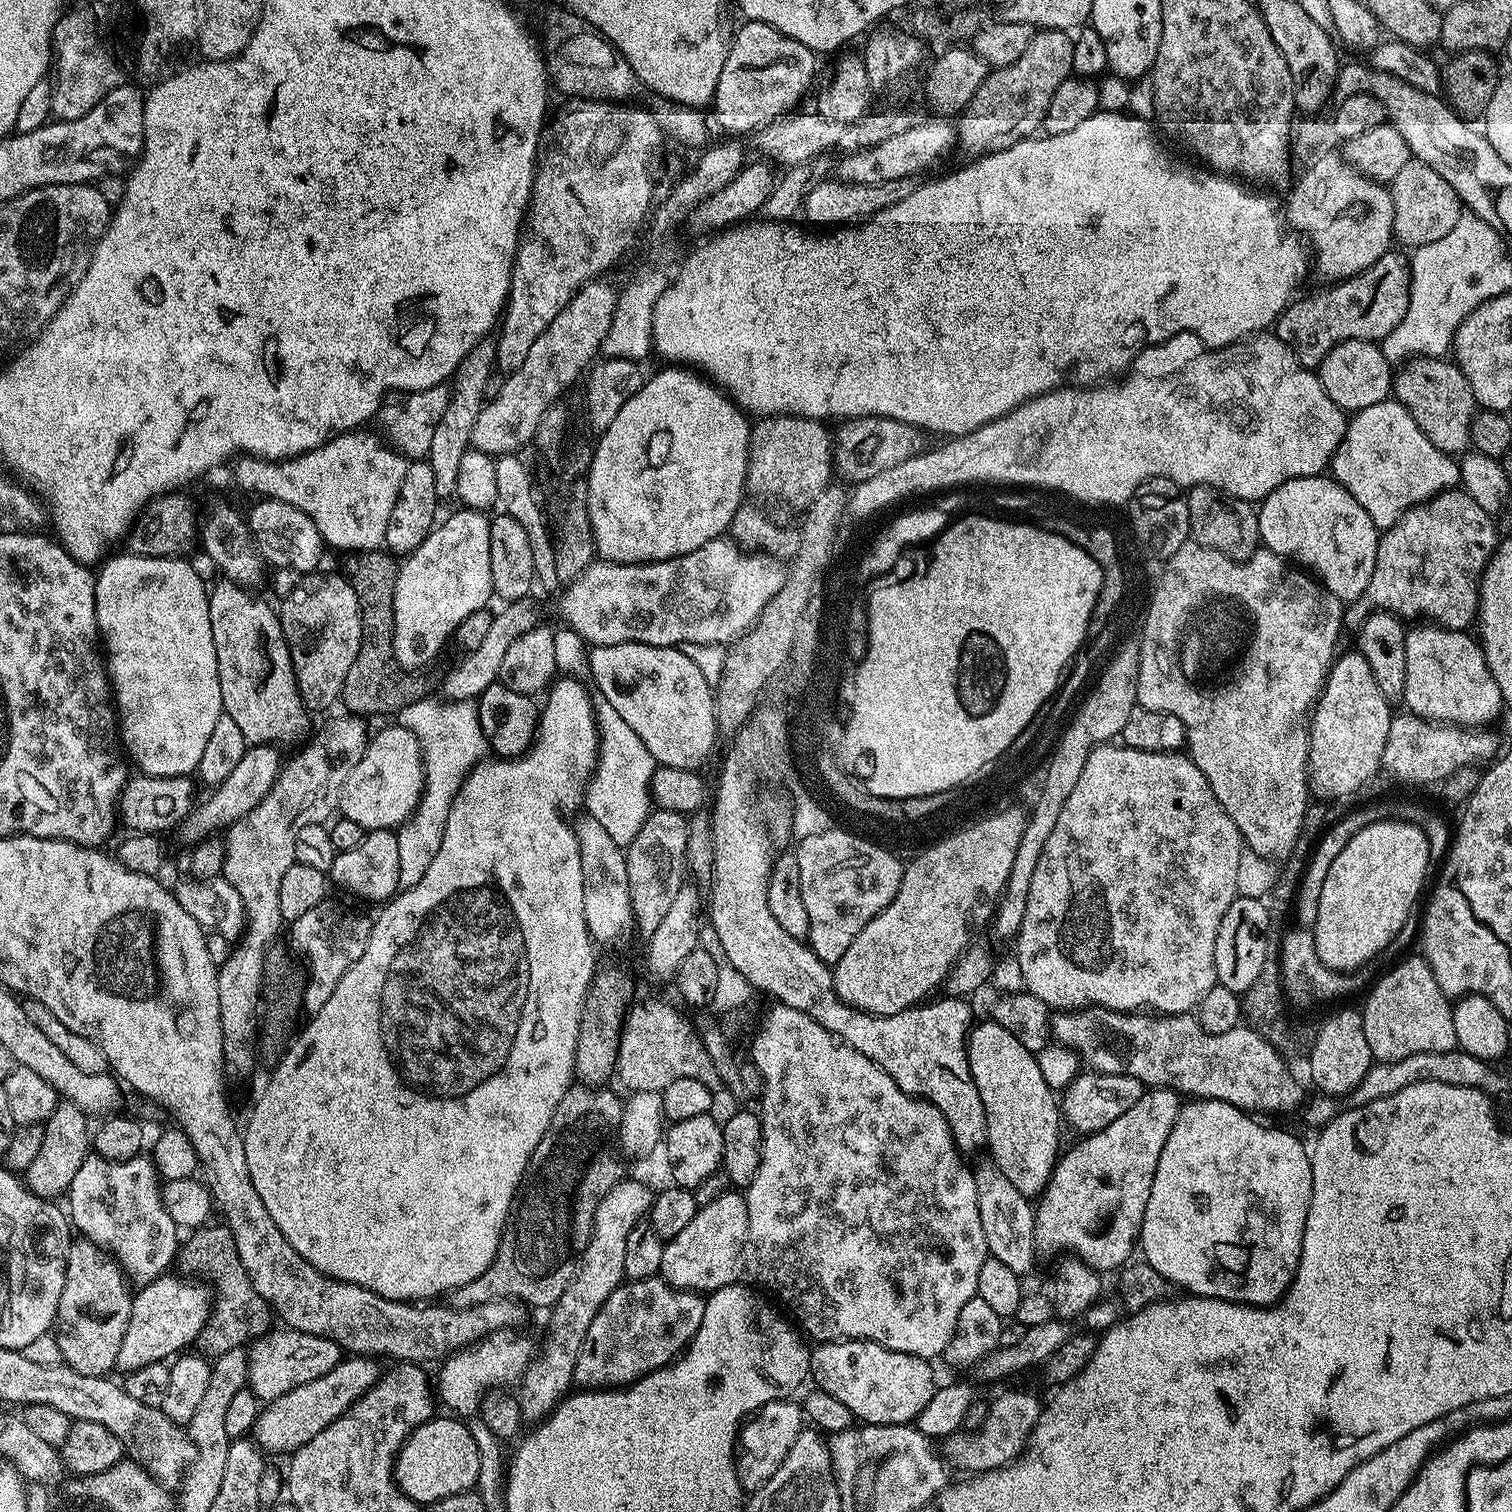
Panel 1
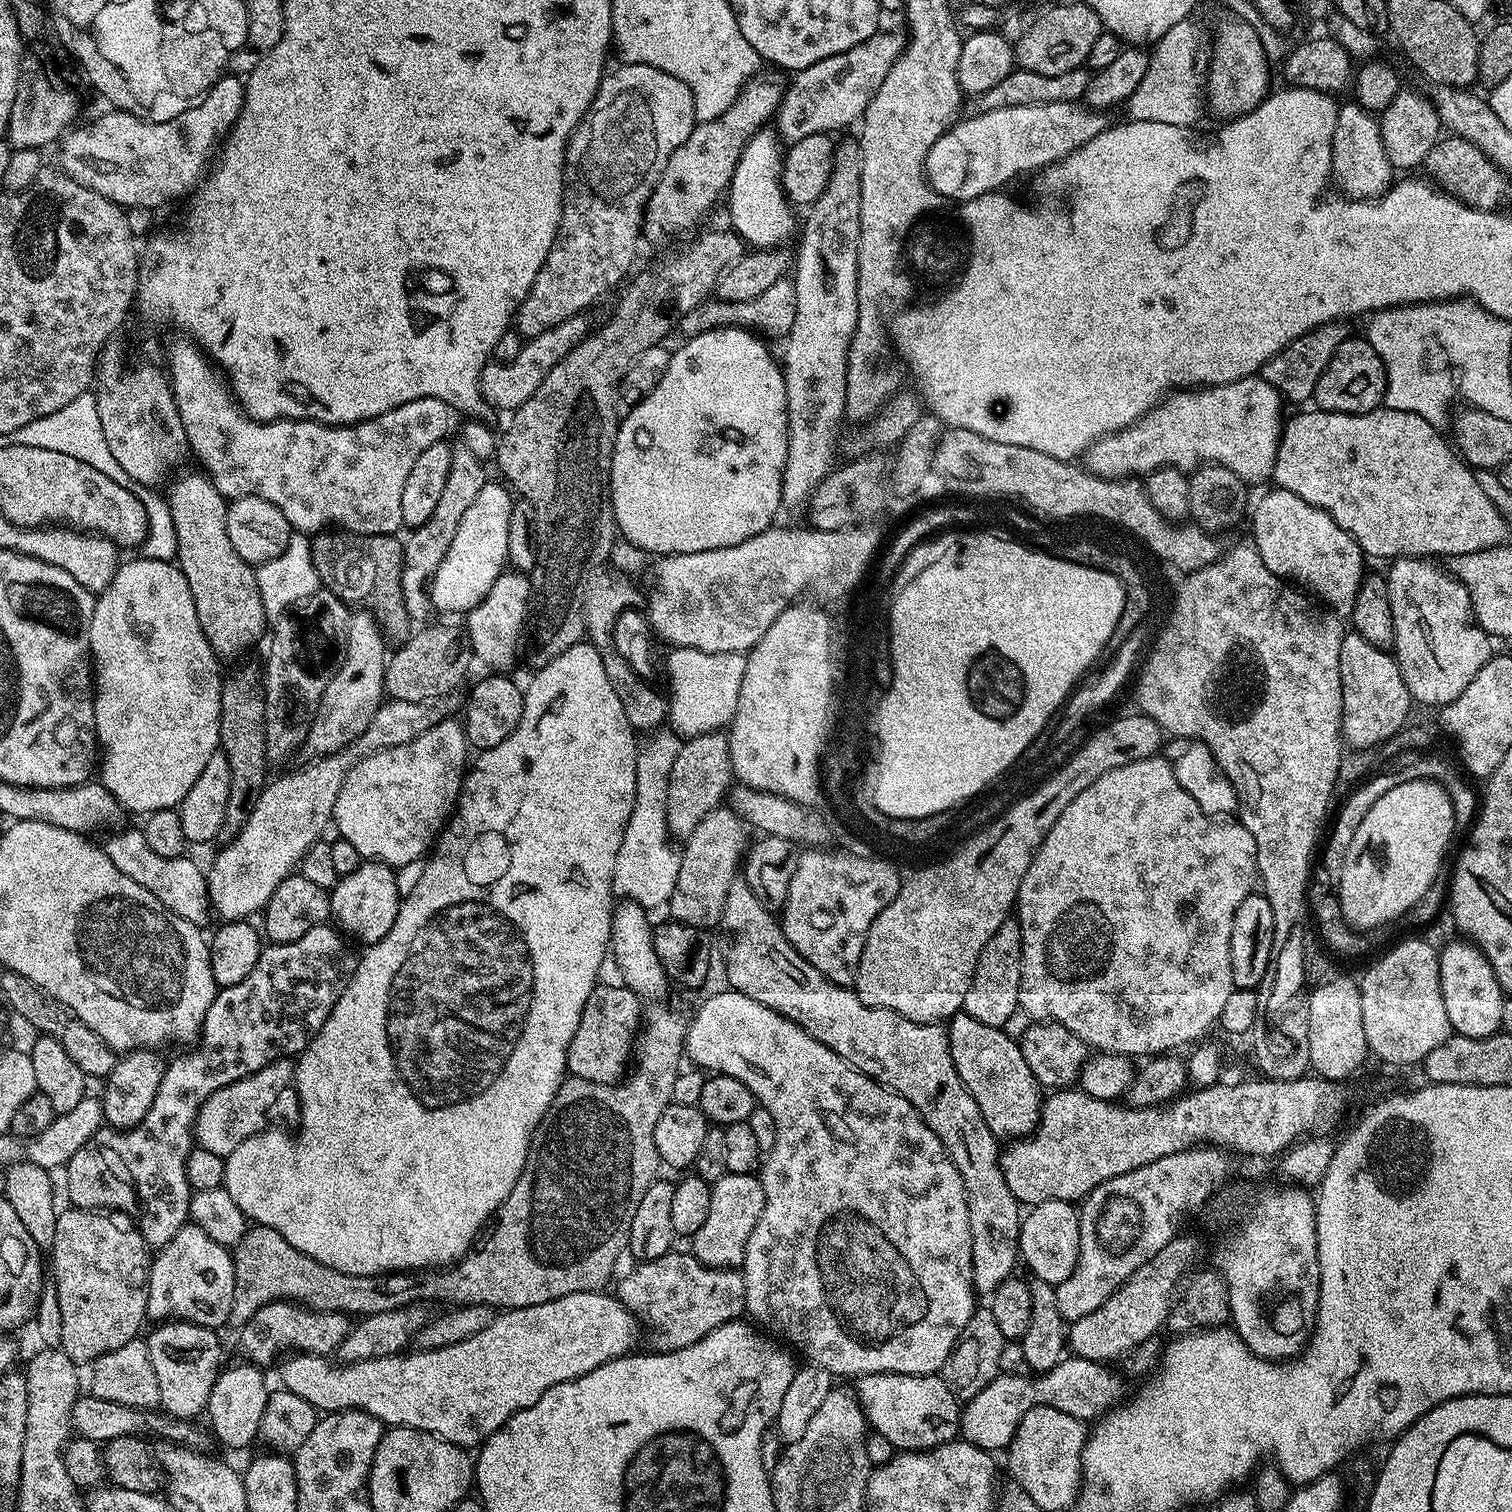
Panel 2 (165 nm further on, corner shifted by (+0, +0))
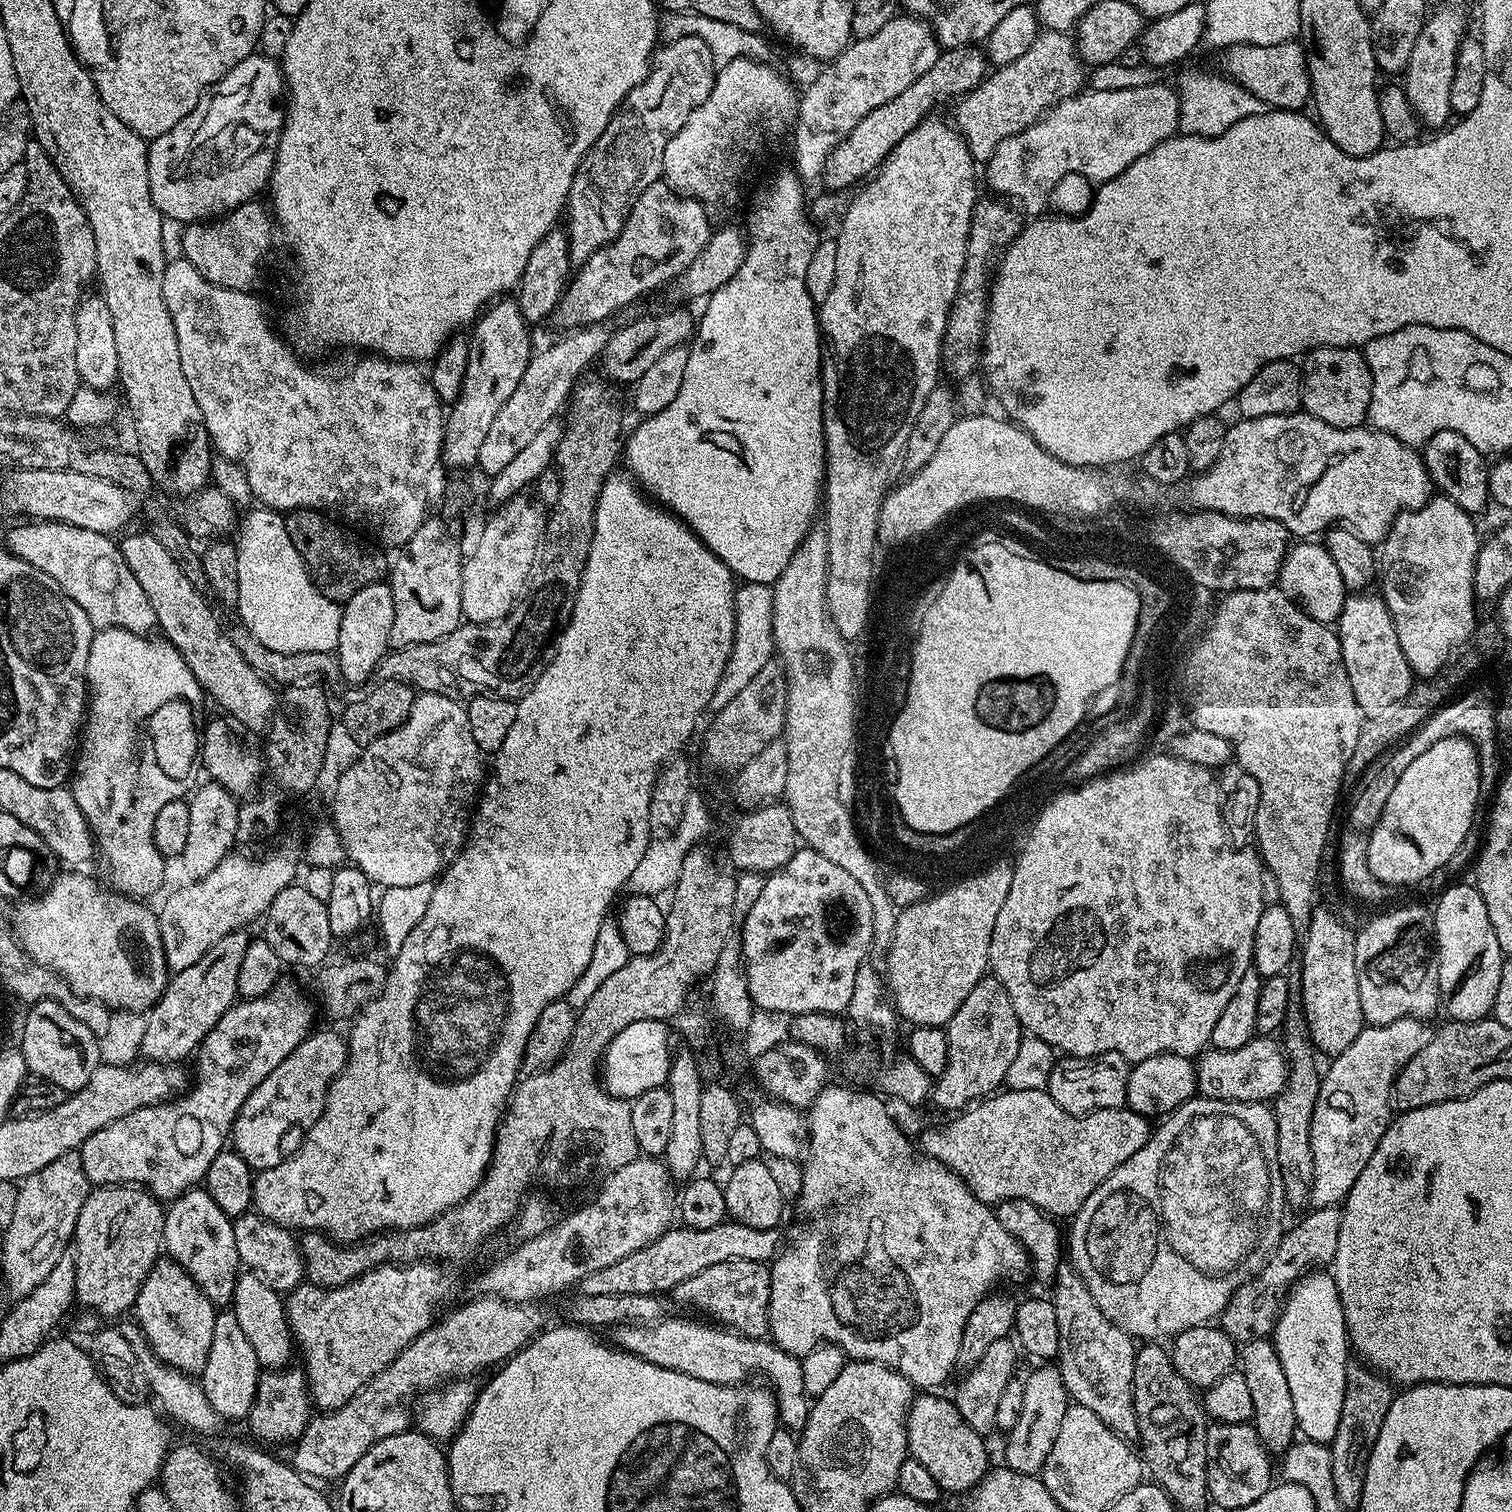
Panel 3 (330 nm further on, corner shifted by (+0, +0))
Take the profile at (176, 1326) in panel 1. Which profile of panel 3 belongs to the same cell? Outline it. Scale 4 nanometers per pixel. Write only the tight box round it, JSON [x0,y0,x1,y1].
[162,1187,242,1305]

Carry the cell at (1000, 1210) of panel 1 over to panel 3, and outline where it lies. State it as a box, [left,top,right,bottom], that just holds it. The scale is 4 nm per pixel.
[1003,1362,1070,1476]

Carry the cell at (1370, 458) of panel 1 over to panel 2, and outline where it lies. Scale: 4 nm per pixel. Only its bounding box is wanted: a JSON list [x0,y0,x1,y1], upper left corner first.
[1271,406,1510,562]

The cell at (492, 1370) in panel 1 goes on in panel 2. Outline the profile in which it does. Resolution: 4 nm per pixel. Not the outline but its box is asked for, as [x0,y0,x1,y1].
[279,1290,642,1450]

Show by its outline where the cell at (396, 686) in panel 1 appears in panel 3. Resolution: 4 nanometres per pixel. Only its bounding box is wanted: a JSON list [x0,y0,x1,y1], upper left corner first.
[284,508,389,600]

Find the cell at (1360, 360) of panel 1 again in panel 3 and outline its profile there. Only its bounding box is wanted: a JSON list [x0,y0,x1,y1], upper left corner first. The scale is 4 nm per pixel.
[1300,348,1372,428]

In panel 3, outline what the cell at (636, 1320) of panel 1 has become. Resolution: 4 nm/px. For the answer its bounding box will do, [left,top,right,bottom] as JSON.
[670,1260,772,1340]

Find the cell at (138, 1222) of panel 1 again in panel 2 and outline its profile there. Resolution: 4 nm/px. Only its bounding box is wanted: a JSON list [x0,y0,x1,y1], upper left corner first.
[66,922,357,1250]

